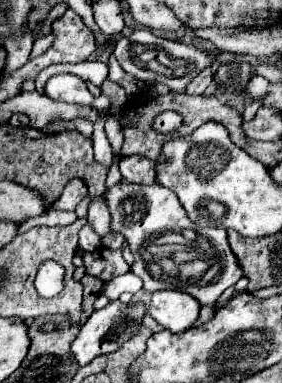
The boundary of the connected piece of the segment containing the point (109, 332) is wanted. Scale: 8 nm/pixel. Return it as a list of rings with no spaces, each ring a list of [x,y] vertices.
[[[111,302],[101,310],[95,310],[91,318],[81,326],[75,342],[71,344],[71,352],[77,360],[79,366],[89,364],[93,358],[101,354],[109,354],[119,350],[127,338],[131,338],[141,326],[143,326],[143,316],[145,316],[145,306],[143,304],[121,304],[121,302]]]

